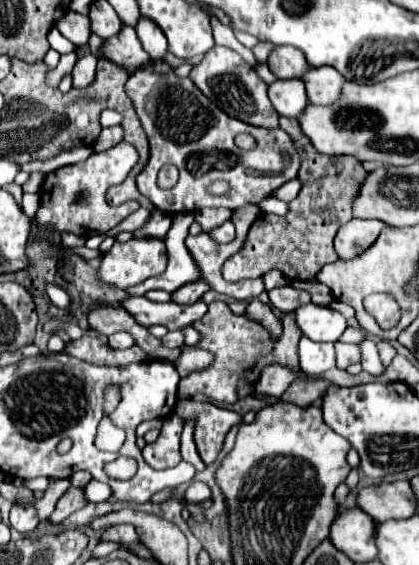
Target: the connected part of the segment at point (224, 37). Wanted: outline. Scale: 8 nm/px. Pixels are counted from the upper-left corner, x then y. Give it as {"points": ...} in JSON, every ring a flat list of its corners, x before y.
{"points":[[212,18,212,26,214,26,214,40,216,40,216,44,224,44,224,46,236,50,236,52,238,52,244,60,248,60,250,64,256,62,256,58,250,54,250,50,246,50,246,48,234,38,234,34,232,34,226,26,222,26,216,18]]}

